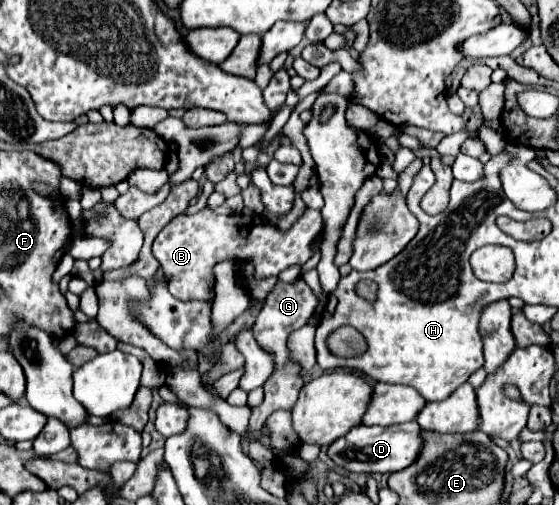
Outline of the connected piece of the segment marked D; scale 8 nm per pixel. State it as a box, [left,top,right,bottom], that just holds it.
[329,423,423,473]

